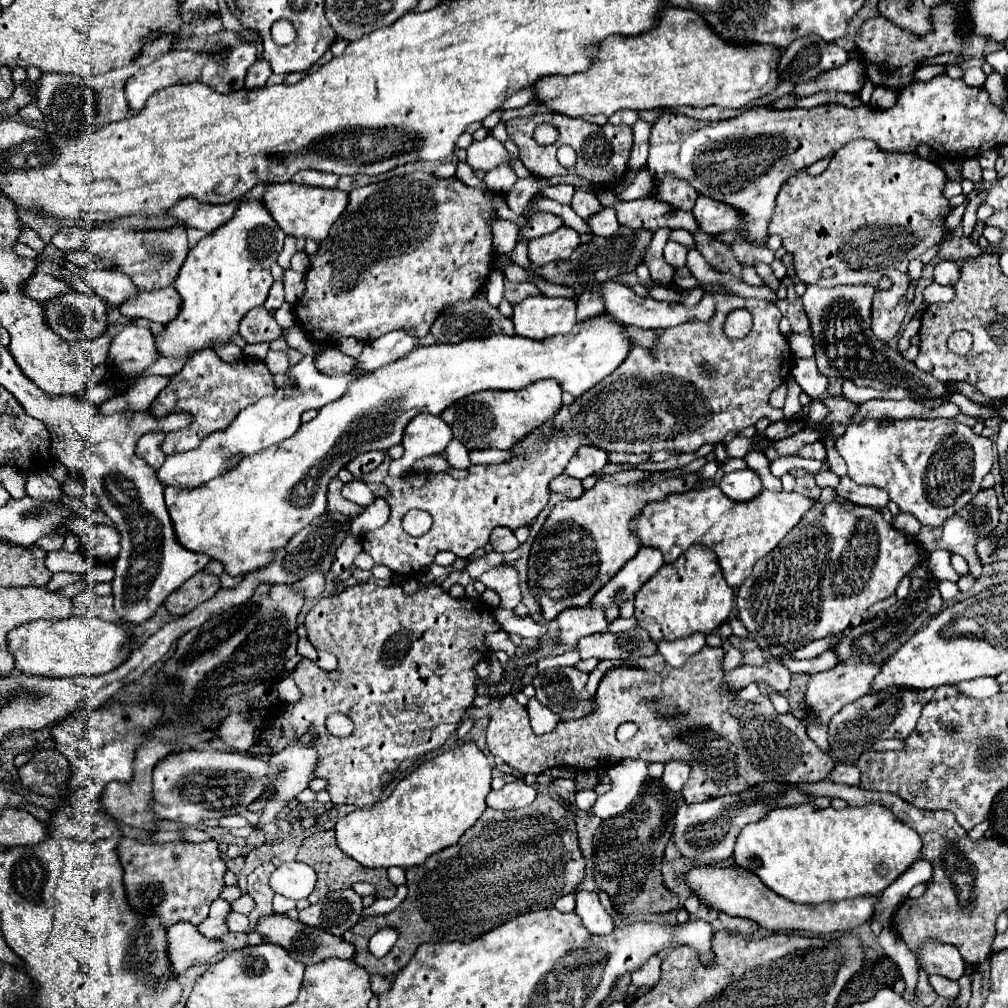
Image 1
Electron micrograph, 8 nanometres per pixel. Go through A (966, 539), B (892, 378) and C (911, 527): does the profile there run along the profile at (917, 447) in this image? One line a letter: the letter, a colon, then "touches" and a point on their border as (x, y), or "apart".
A: touches (952, 515)
B: apart
C: touches (912, 515)

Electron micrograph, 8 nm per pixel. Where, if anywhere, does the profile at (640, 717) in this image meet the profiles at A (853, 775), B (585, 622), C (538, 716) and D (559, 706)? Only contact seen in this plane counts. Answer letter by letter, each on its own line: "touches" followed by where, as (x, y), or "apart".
A: touches (830, 770)
B: apart
C: touches (532, 728)
D: touches (582, 716)

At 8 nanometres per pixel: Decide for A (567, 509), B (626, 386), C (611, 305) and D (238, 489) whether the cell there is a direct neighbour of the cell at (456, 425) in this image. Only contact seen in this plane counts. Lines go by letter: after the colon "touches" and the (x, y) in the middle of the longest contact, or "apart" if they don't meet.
A: apart
B: touches (537, 427)
C: apart
D: touches (505, 390)

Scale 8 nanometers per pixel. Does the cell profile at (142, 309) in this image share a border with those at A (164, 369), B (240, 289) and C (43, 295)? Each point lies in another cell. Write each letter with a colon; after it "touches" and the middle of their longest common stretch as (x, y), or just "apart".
A: apart
B: touches (180, 305)
C: apart

